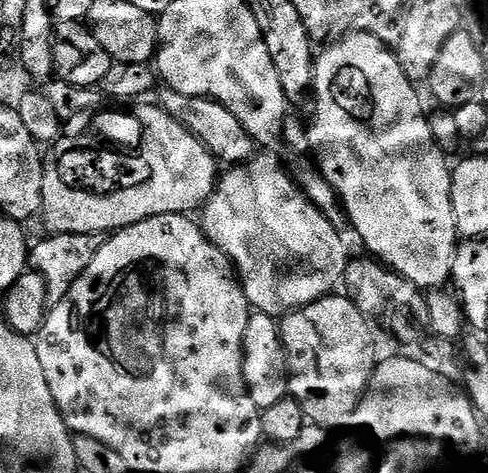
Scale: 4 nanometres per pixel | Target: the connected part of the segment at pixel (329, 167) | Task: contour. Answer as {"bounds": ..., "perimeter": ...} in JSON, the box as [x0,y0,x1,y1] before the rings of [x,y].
{"bounds":[308,31,458,289],"perimeter":[[[354,31],[350,35],[345,35],[343,39],[329,42],[323,48],[324,51],[315,56],[316,68],[312,78],[312,91],[314,98],[312,103],[312,119],[308,123],[308,151],[316,158],[316,163],[320,166],[323,182],[328,183],[336,191],[340,198],[340,204],[344,206],[344,213],[347,222],[352,222],[352,227],[356,230],[358,238],[364,242],[363,250],[371,255],[373,259],[379,259],[385,263],[391,271],[397,271],[406,281],[410,281],[421,289],[440,289],[452,278],[454,269],[454,257],[458,246],[458,236],[454,225],[454,205],[450,205],[450,181],[452,180],[452,167],[448,163],[449,156],[440,150],[440,146],[434,141],[434,133],[430,133],[428,115],[424,107],[420,104],[420,95],[416,92],[417,84],[398,65],[398,57],[385,43],[378,41],[376,35],[367,35],[361,31]]]}

